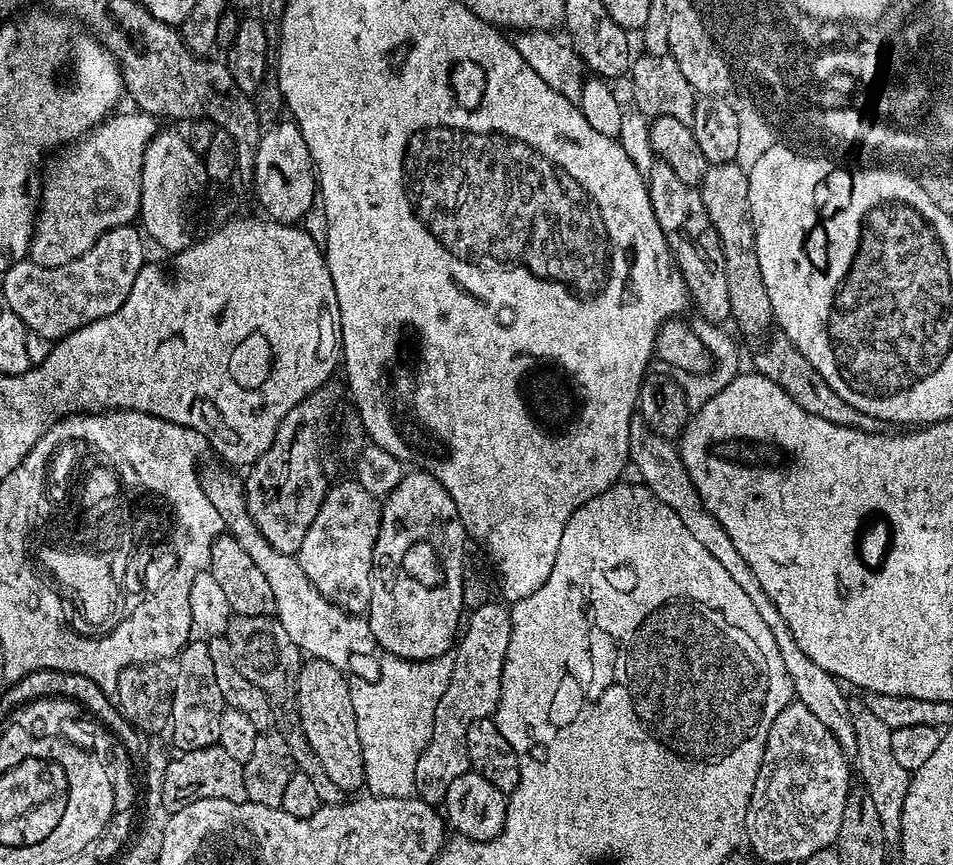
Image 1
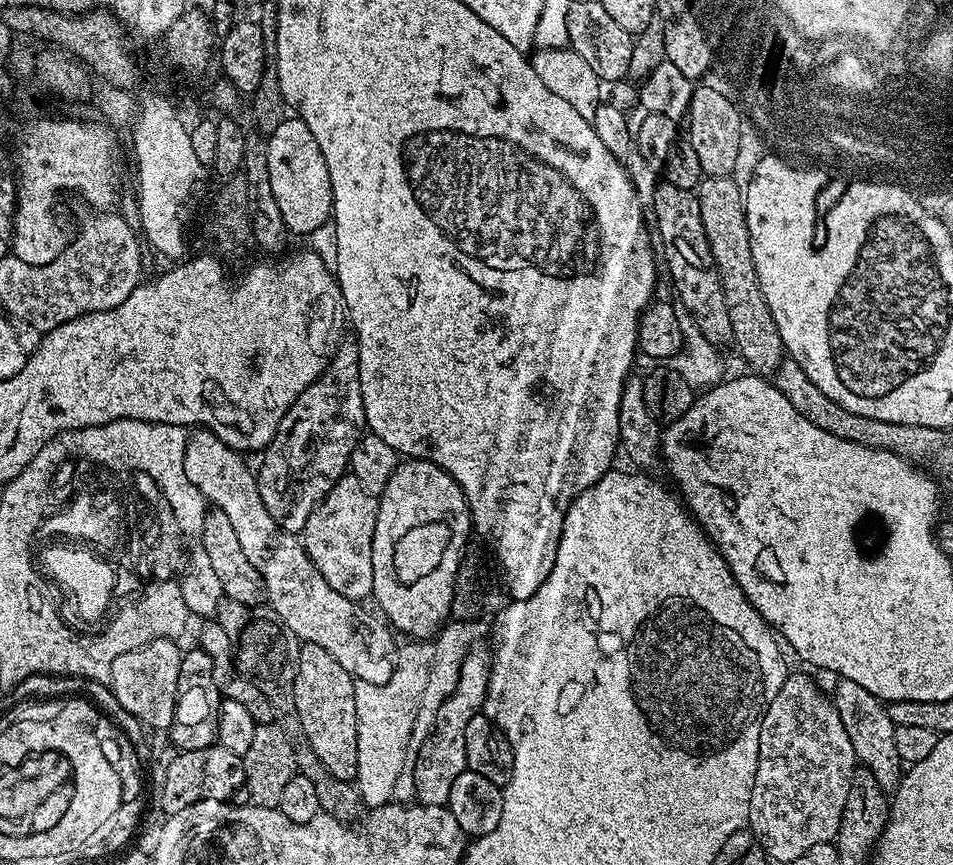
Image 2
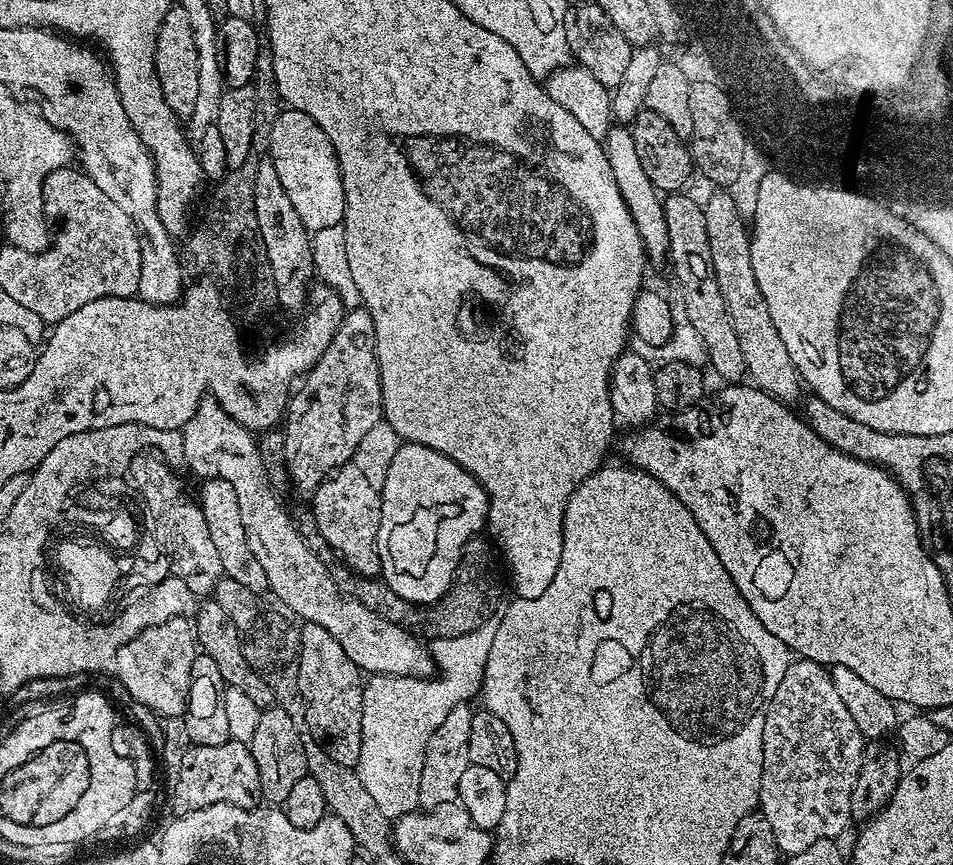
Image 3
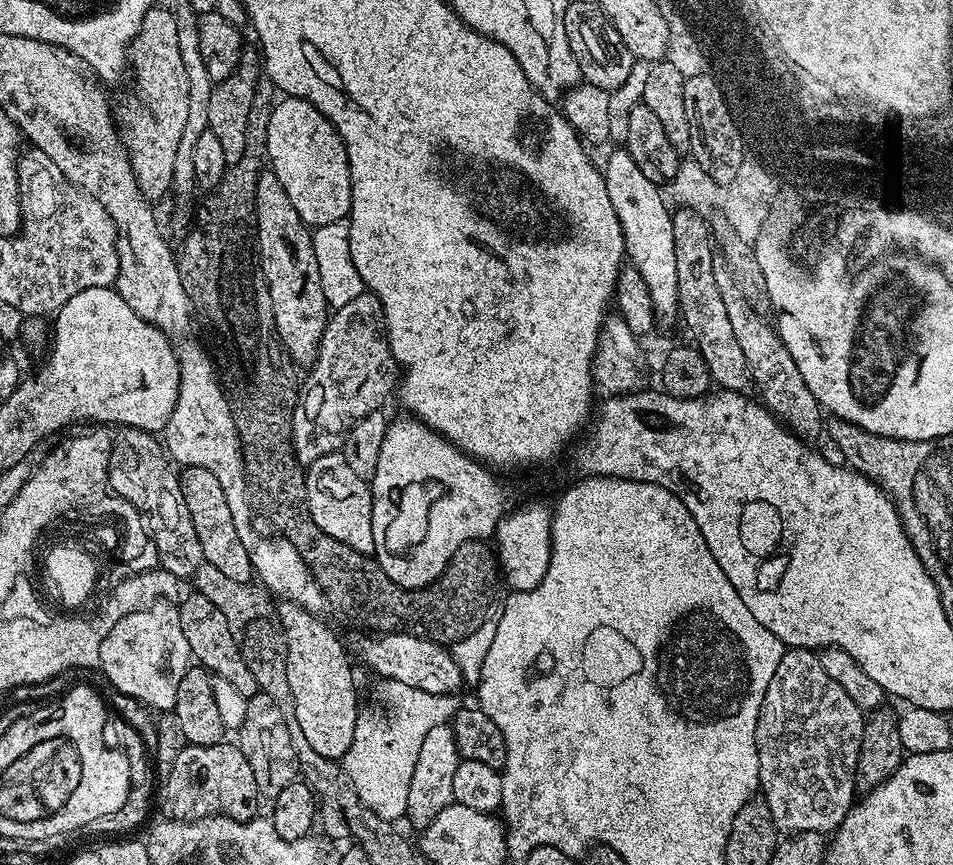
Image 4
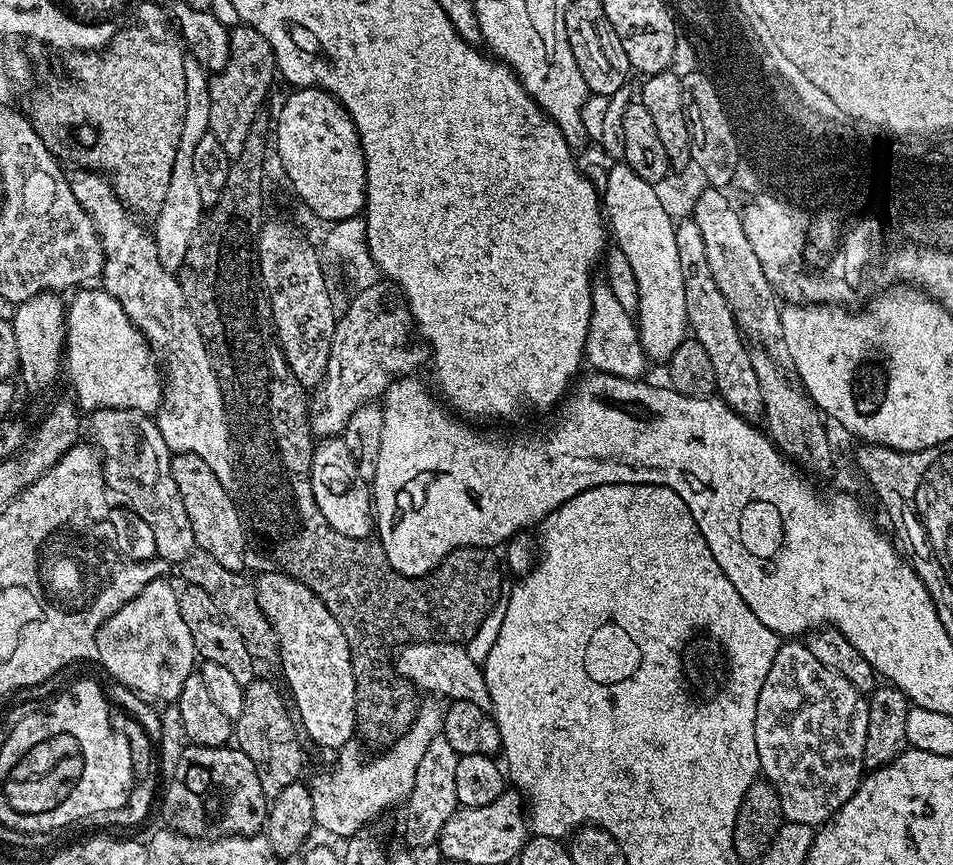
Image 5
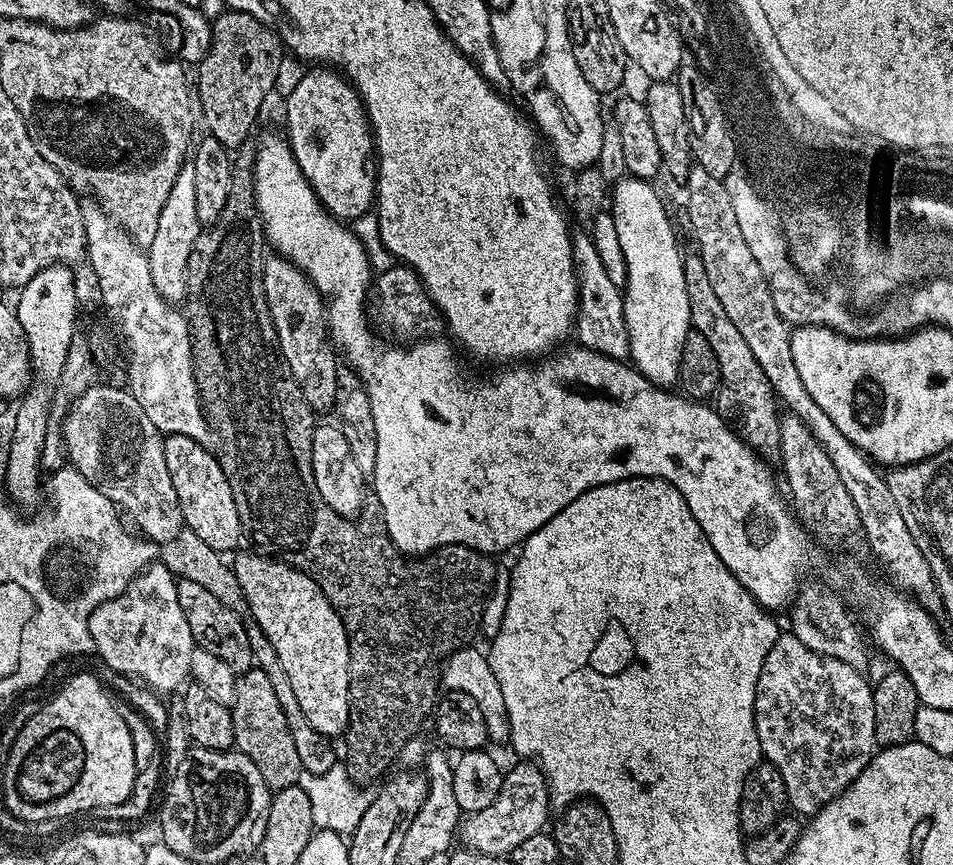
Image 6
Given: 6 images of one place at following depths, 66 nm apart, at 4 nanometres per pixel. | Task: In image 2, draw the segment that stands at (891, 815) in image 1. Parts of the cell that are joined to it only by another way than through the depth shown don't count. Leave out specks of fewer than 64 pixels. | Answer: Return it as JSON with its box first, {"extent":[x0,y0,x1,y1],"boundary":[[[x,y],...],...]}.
{"extent":[834,679,902,793],"boundary":[[[837,679],[834,703],[838,710],[838,718],[842,718],[842,726],[846,726],[846,734],[850,734],[850,746],[854,746],[857,761],[868,769],[870,774],[883,788],[885,793],[895,793],[902,775],[902,761],[895,746],[896,723],[890,718],[888,704],[879,700],[866,686],[858,686],[858,682]]]}

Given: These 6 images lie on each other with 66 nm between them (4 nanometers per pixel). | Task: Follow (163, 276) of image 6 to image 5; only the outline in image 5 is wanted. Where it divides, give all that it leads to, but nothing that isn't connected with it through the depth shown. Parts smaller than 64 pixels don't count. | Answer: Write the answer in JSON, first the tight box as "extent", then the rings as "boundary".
{"extent":[152,55,210,271],"boundary":[[[185,55],[183,70],[186,77],[186,115],[183,118],[182,135],[178,142],[173,169],[170,172],[170,185],[166,190],[165,201],[156,213],[152,225],[155,245],[158,247],[158,258],[164,269],[179,271],[189,249],[190,239],[200,229],[200,224],[206,214],[206,206],[199,197],[199,189],[195,184],[194,153],[196,143],[209,132],[210,92],[209,75],[196,58]]]}

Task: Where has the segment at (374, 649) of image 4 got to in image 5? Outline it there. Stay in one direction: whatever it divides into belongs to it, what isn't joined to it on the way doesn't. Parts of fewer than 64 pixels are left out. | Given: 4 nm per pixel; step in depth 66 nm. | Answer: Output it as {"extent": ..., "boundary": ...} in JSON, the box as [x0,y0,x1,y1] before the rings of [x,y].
{"extent":[394,640,492,710],"boundary":[[[421,640],[419,644],[405,644],[395,653],[394,667],[396,675],[407,680],[421,693],[456,692],[452,694],[459,694],[463,699],[474,702],[485,710],[491,709],[492,699],[486,686],[484,669],[474,662],[474,658],[470,658],[468,649],[463,643]]]}

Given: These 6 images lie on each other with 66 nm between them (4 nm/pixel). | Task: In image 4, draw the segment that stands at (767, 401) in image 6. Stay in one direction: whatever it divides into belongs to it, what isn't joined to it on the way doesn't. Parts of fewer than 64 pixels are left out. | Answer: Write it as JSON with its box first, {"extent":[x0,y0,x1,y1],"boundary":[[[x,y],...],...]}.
{"extent":[672,208,752,392],"boundary":[[[677,208],[672,212],[674,230],[674,262],[678,262],[678,302],[679,315],[684,316],[684,324],[692,331],[694,347],[700,351],[712,375],[713,385],[725,392],[749,391],[752,375],[746,366],[746,354],[738,347],[734,329],[726,314],[726,302],[714,282],[714,270],[718,263],[714,251],[712,229],[706,216],[688,208]]]}

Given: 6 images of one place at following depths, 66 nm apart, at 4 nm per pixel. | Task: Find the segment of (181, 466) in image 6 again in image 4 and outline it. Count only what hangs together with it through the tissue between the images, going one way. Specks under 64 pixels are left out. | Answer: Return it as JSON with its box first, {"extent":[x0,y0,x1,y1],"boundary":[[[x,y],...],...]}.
{"extent":[179,468,254,583],"boundary":[[[184,468],[179,473],[179,478],[182,498],[186,498],[186,510],[190,510],[190,518],[194,521],[194,530],[198,533],[205,561],[218,566],[218,570],[222,570],[222,574],[229,578],[234,578],[234,582],[249,583],[254,573],[248,557],[248,546],[245,537],[240,536],[234,526],[234,518],[230,514],[226,494],[218,478],[214,478],[210,470],[201,468]]]}

